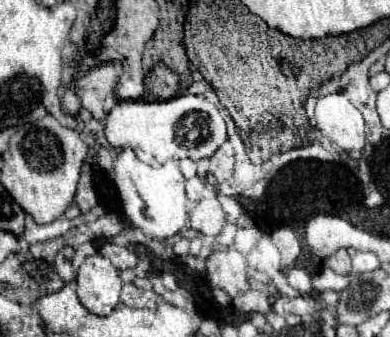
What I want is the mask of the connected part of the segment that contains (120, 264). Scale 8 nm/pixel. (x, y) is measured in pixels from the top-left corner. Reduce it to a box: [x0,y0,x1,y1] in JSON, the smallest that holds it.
[116,245,138,269]

